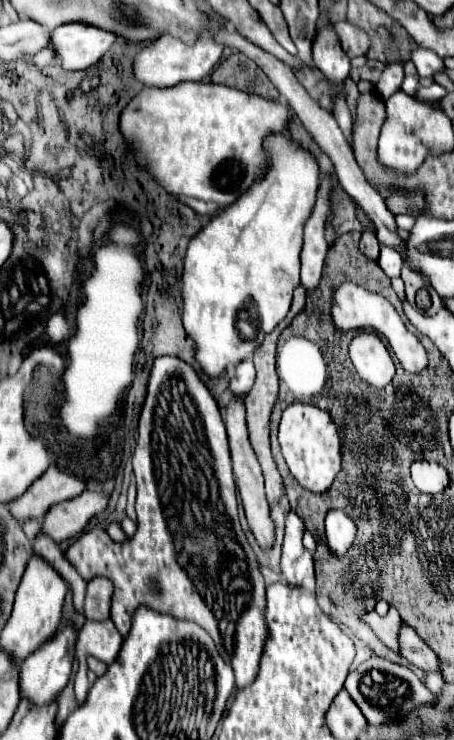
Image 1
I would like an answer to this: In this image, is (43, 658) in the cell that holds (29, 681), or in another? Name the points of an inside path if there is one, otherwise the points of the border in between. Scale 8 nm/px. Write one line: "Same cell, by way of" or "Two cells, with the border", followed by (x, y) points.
Same cell, by way of (38, 670)

